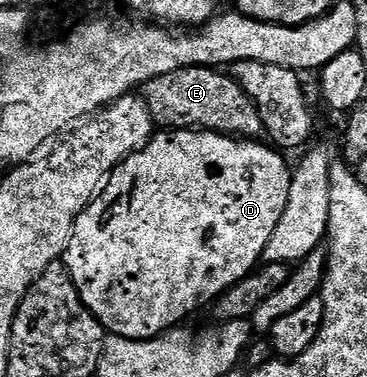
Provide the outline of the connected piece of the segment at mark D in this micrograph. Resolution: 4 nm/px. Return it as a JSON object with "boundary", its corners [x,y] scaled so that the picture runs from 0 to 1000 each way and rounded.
{"boundary":[[[537,340],[428,350],[390,395],[360,406],[338,424],[335,438],[324,438],[305,456],[300,485],[283,499],[278,517],[259,523],[221,560],[196,605],[196,631],[172,676],[169,698],[185,711],[185,727],[213,761],[223,804],[234,804],[243,825],[272,849],[302,891],[341,894],[357,905],[403,905],[414,894],[433,894],[460,873],[477,873],[493,857],[510,854],[501,849],[542,809],[556,809],[564,798],[567,806],[586,801],[602,777],[651,751],[711,700],[725,645],[736,645],[736,623],[747,623],[747,602],[757,602],[757,581],[768,581],[768,560],[779,560],[779,528],[790,528],[798,464],[790,438],[785,448],[782,432],[774,430],[777,408],[755,401],[738,382],[730,387],[717,385],[719,379],[708,369],[616,363],[608,353],[569,353]]]}

